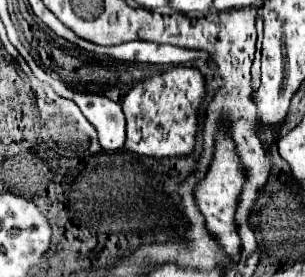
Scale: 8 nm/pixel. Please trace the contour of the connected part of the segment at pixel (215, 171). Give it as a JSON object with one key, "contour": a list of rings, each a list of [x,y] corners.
{"contour":[[[224,127],[224,131],[218,133],[216,137],[216,153],[214,153],[214,161],[210,165],[210,171],[206,175],[206,179],[196,187],[196,203],[200,207],[200,211],[204,213],[206,217],[206,227],[212,235],[216,235],[218,243],[226,249],[226,255],[236,261],[238,255],[240,255],[240,237],[238,237],[238,231],[236,231],[236,225],[234,225],[234,211],[236,211],[236,203],[238,203],[238,193],[242,189],[242,181],[244,181],[244,175],[242,175],[242,167],[240,167],[240,159],[238,159],[238,153],[234,149],[234,143]]]}

